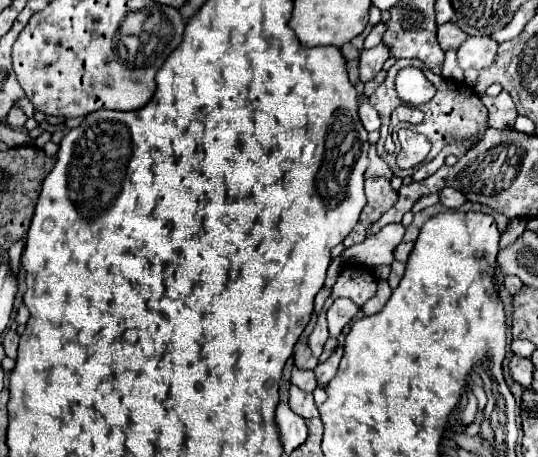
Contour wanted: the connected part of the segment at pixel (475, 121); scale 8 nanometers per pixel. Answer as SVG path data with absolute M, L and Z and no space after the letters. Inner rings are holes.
M422 65L422 71L436 85L434 99L430 103L422 105L424 121L420 123L420 129L418 129L418 133L426 135L428 141L432 143L432 149L430 149L426 161L432 161L448 143L456 143L462 139L470 139L470 149L472 149L480 141L484 131L488 129L488 109L484 107L484 103L476 95L476 91L472 87L468 87L466 83L454 81L454 85L452 85L448 79L432 73L426 65Z

